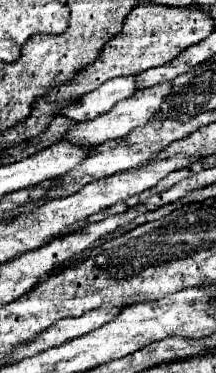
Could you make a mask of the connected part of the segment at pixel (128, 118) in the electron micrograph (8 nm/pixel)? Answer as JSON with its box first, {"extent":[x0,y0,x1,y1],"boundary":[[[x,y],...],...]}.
{"extent":[61,84,171,148],"boundary":[[[163,84],[163,86],[153,86],[151,90],[137,90],[131,98],[127,100],[121,100],[119,104],[113,106],[113,110],[109,110],[107,114],[101,114],[97,116],[95,120],[87,120],[87,122],[77,122],[75,126],[71,126],[61,140],[67,140],[67,142],[75,142],[75,146],[87,146],[87,148],[93,148],[93,146],[99,146],[103,144],[105,140],[113,140],[113,138],[121,138],[121,136],[127,136],[133,128],[137,126],[143,126],[147,124],[155,112],[159,112],[159,106],[163,104],[163,98],[167,98],[167,94],[171,94],[171,86],[169,84]]]}

